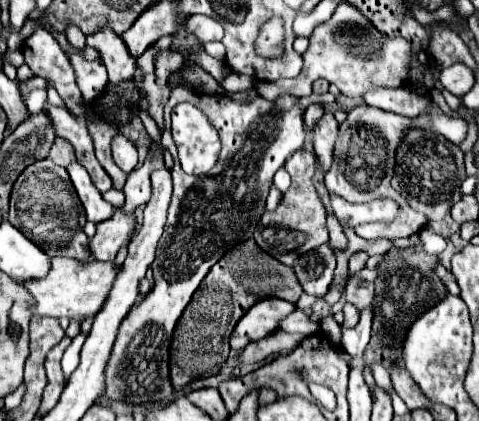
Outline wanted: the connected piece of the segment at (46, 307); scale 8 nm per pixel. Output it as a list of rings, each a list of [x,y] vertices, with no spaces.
[[[54,257],[50,263],[50,271],[42,279],[28,279],[22,283],[26,291],[34,297],[32,313],[40,317],[68,317],[68,319],[86,319],[100,311],[106,295],[114,283],[121,267],[112,265],[110,261],[88,261],[80,263],[68,257]]]

